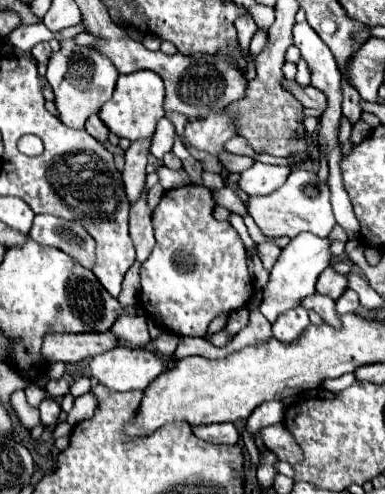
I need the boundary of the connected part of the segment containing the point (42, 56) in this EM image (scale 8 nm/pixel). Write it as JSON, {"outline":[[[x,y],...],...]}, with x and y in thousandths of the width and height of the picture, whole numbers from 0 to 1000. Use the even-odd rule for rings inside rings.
{"outline":[[[101,85],[101,89],[81,101],[81,113],[91,117],[91,126],[122,130],[122,126],[127,126],[127,113],[132,113],[132,93],[127,93],[127,85]]]}

